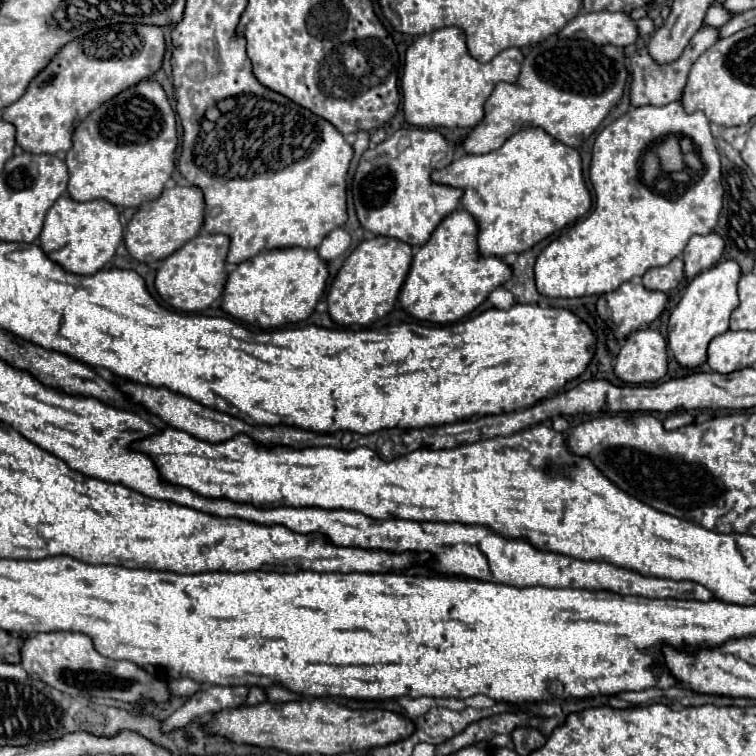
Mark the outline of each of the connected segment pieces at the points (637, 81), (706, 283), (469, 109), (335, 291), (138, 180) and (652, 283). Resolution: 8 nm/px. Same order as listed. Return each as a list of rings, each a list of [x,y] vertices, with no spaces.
[[[701,28],[693,38],[691,42],[687,44],[687,48],[683,50],[683,54],[679,56],[679,60],[671,62],[671,64],[657,64],[647,46],[639,48],[633,58],[631,58],[631,88],[629,88],[629,102],[631,106],[665,106],[669,102],[677,102],[683,94],[683,88],[685,88],[685,82],[687,82],[687,74],[689,74],[689,68],[693,66],[693,62],[707,50],[711,48],[713,44],[717,42],[717,30],[715,28]]]
[[[725,260],[697,274],[695,280],[687,286],[677,308],[671,312],[669,326],[667,326],[667,346],[681,368],[695,370],[703,366],[707,362],[709,342],[715,336],[725,334],[729,330],[729,316],[733,312],[733,306],[737,306],[739,302],[737,298],[739,278],[741,278],[739,264],[733,260]]]
[[[455,26],[419,36],[405,52],[401,76],[405,120],[419,128],[473,128],[483,118],[483,104],[495,84],[515,82],[521,62],[519,48],[507,48],[491,62],[477,62],[469,56],[463,32]]]
[[[377,236],[371,240],[363,240],[345,258],[335,280],[331,282],[331,288],[327,292],[327,308],[331,320],[339,326],[369,326],[375,320],[383,318],[397,302],[397,294],[407,276],[411,256],[411,246],[395,238]]]
[[[145,78],[139,84],[119,92],[109,102],[101,104],[87,118],[83,118],[73,132],[73,146],[65,154],[65,164],[69,168],[67,194],[75,202],[105,200],[117,208],[137,208],[143,202],[155,200],[165,182],[175,170],[175,150],[177,150],[177,122],[167,100],[165,90],[155,78]]]
[[[673,258],[673,260],[671,260],[669,264],[665,264],[665,266],[647,270],[645,276],[643,276],[643,286],[645,286],[647,290],[669,292],[669,290],[677,288],[683,278],[685,278],[685,274],[683,274],[683,260],[681,260],[681,258]]]

